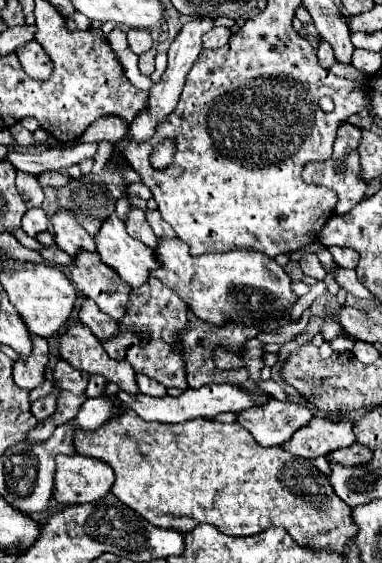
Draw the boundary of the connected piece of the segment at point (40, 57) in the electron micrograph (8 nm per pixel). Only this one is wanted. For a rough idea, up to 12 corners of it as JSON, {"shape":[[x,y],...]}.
{"shape":[[36,40],[24,42],[18,60],[34,80],[50,78],[54,66]]}

